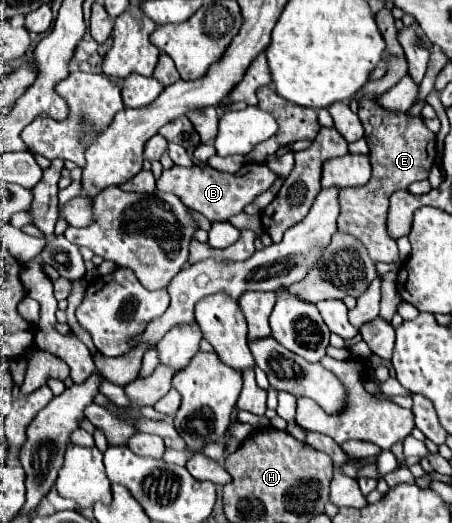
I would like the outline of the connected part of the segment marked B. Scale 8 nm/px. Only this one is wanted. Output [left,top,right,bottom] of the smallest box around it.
[157,162,277,222]

